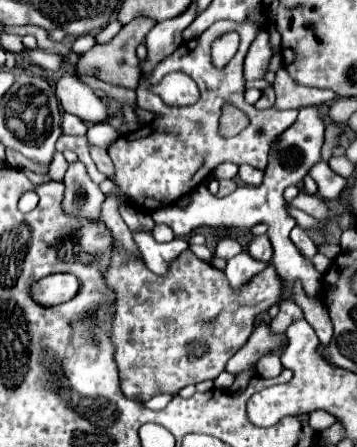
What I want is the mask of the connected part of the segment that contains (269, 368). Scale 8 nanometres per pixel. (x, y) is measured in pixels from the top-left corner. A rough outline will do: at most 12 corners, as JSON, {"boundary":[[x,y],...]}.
{"boundary":[[285,343],[257,361],[259,377],[277,377],[283,371]]}

